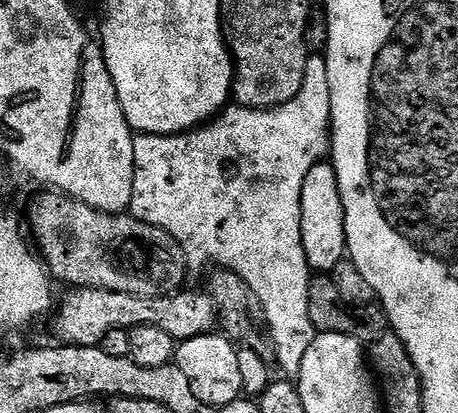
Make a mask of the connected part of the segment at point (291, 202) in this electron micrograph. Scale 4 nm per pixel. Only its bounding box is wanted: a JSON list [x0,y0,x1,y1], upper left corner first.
[130,52,332,376]

